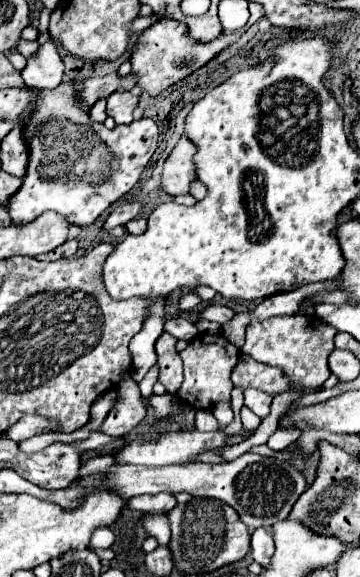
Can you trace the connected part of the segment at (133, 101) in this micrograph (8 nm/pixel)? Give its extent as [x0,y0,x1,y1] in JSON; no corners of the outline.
[106,90,138,124]

